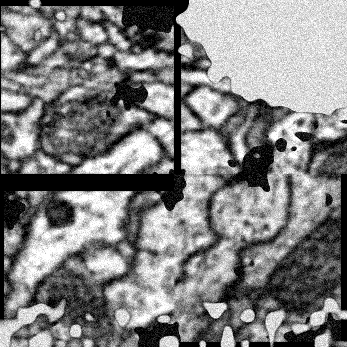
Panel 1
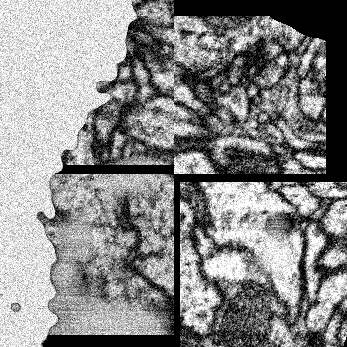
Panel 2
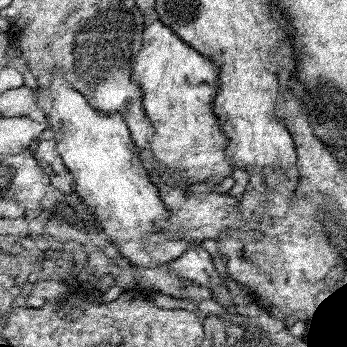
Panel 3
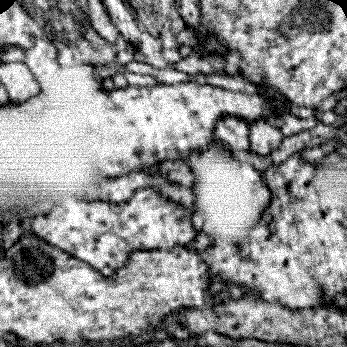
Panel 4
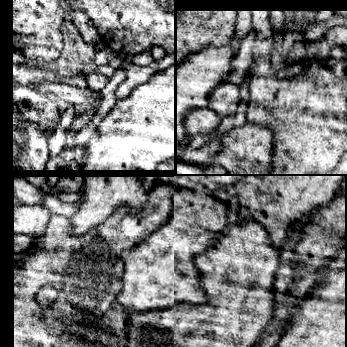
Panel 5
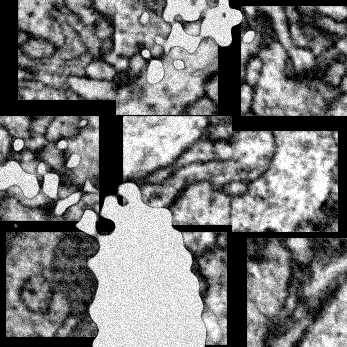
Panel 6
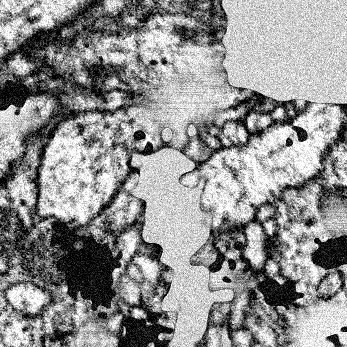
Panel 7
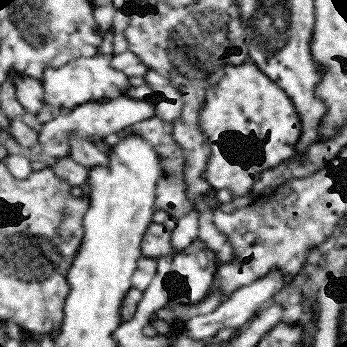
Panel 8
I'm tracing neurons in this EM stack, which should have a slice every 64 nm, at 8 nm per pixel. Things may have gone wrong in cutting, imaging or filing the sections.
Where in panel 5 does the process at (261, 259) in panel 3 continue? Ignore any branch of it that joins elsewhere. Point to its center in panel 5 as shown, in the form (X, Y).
(315, 157)

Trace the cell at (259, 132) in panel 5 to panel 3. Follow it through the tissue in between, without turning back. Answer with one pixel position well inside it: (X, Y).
(202, 217)

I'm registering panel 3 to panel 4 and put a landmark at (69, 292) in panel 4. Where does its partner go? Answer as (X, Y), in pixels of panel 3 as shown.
(220, 21)

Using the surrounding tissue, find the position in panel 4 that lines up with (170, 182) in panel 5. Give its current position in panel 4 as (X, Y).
(158, 174)

